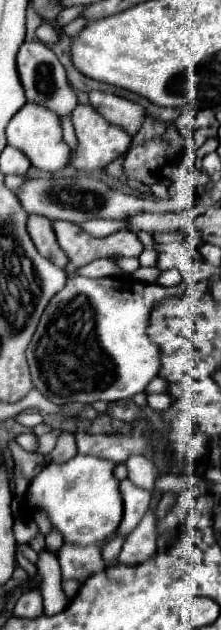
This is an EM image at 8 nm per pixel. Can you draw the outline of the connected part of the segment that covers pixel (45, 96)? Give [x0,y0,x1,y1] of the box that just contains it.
[17,41,77,117]

